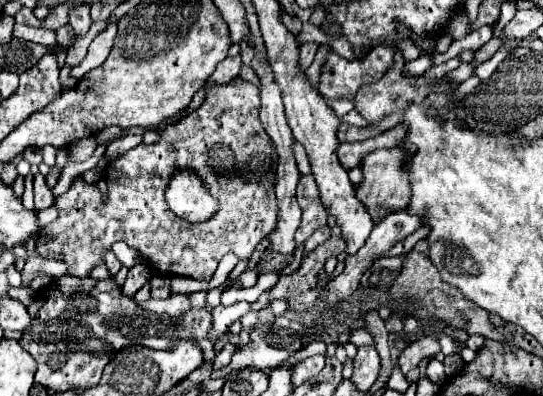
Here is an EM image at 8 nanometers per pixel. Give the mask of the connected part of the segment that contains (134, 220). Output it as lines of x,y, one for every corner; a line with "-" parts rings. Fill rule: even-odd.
236,76
236,78
232,78
228,84
216,84
216,86
212,86
210,92
206,94
204,104
202,104
198,110
194,110
192,114
188,114
188,116
184,116
182,120
178,120
176,124
166,126
166,128
160,132
160,140
158,140
158,142
148,144
148,146
146,146
146,144
138,144
136,148
128,150
126,154
122,154
120,158
116,158
116,160
110,164
110,168
108,168
108,196
106,196
106,198
104,198
92,184
86,184
82,178
74,178
70,190
68,190
66,194
58,196
56,204
54,204
56,210
58,210
58,218
56,218
50,226
46,226
46,228
42,230
42,236
40,236
38,242
36,242
36,252
38,252
42,258
46,258
48,254
60,254
60,256
62,256
62,262
68,266
68,274
70,274
70,276
80,276
80,278
86,278
86,276
92,272
92,268
96,268
100,262
104,262
104,254
110,252
110,248
112,248
114,242
126,242
130,248
138,250
140,256
142,256
144,260
148,260
148,266
150,266
154,272
158,272
158,274
180,274
180,276
192,276
192,278
196,278
196,280
210,280
212,274
214,274
216,268
218,268
218,262
220,262
226,254
236,254
240,260
248,260
248,258
252,256
252,252
256,250
256,246
276,228
276,222
278,222
278,200
276,200
276,190
274,190
274,188
276,188
276,162
278,162
278,156
274,154
274,144
270,142
270,138
266,138
266,132
262,130
262,124
258,122
258,110
260,110
260,90
258,90
258,86
254,86
252,82
242,80
240,76
-
262,144
270,144
270,150
268,150
268,152
262,150
262,148
260,148
-
182,168
194,170
194,174
202,180
204,188
206,188
210,194
214,194
214,198
218,200
218,210
216,210
216,212
212,214
212,218
206,220
206,222
198,222
198,224
186,222
186,220
178,218
178,216
168,208
168,204
166,204
166,198
164,198
166,186
168,186
172,174
178,172
178,170
182,170

